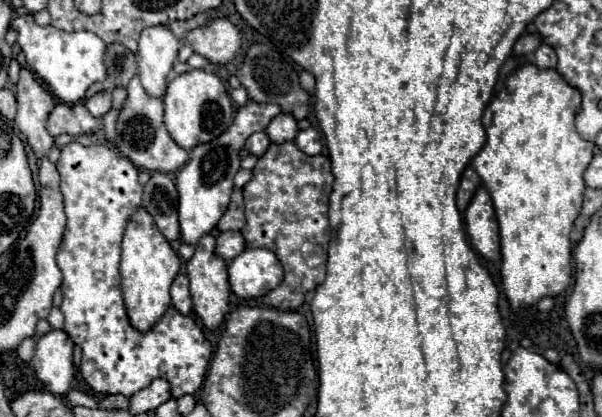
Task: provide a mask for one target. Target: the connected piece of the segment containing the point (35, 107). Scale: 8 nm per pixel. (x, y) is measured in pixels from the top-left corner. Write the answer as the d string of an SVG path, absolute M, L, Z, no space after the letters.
M22 69L16 83L16 99L16 127L30 143L36 157L42 157L54 145L54 139L46 131L46 117L54 107L54 97L46 87L40 87L40 83L30 75L28 69Z

